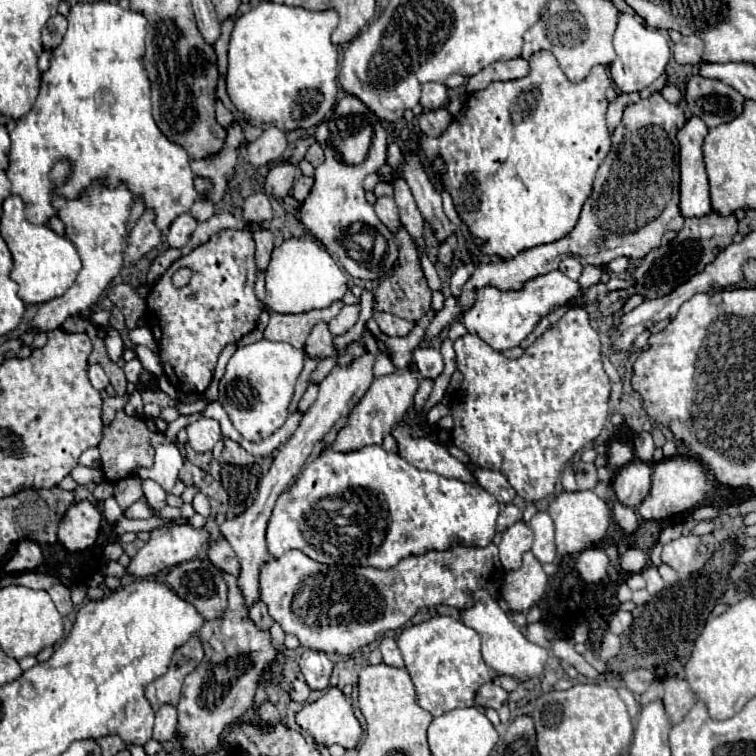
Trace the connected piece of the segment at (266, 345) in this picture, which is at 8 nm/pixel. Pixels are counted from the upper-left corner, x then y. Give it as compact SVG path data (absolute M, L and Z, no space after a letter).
M266 338L240 346L226 364L226 372L220 380L218 402L226 410L234 428L242 438L260 442L272 436L288 418L288 404L292 400L296 378L304 368L304 352L286 344L270 342Z

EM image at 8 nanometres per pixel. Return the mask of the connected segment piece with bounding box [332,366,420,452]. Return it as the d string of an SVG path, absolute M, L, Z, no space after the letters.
M414 366L406 368L406 370L398 370L398 372L390 374L390 376L374 378L374 382L370 384L366 396L350 412L350 416L346 420L346 426L338 430L338 436L336 436L334 444L332 444L334 452L354 452L354 450L364 448L364 446L382 444L384 436L388 436L392 432L394 424L412 406L414 394L418 390L418 382L420 382L420 374L418 374L418 370Z

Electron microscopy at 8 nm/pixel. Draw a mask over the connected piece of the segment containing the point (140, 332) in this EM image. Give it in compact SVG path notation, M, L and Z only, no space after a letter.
M136 327L129 332L129 339L132 343L147 344L155 354L158 354L158 344L156 344L153 334L148 327Z

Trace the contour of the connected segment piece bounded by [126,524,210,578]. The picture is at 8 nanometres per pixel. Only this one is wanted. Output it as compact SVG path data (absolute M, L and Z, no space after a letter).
M184 524L184 526L166 526L166 528L156 528L150 532L150 540L136 552L136 556L130 560L126 572L134 578L144 578L144 576L152 576L158 572L164 572L168 568L174 568L180 562L192 560L198 556L200 548L204 548L208 544L208 534L204 530L196 530L192 524Z

